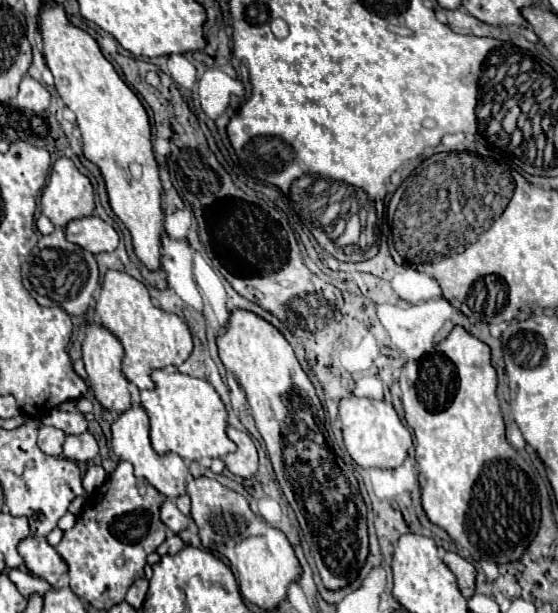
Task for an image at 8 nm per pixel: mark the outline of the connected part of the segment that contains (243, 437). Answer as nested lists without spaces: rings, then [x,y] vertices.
[[[229,427],[227,435],[237,445],[237,451],[229,453],[225,457],[227,469],[233,475],[239,475],[239,477],[253,477],[257,473],[259,461],[257,461],[257,449],[255,449],[255,443],[253,443],[251,435],[243,433],[243,431],[235,429],[235,427]]]

